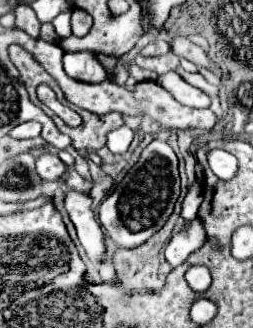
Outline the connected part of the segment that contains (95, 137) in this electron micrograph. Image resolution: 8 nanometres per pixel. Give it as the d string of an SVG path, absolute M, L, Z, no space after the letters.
M83 111L83 115L85 115L83 123L79 127L72 128L53 113L53 121L58 128L63 128L63 132L72 139L72 146L75 149L79 149L79 147L99 147L101 149L107 143L107 133L123 125L123 115L115 113L115 111L105 113L105 115L95 115L91 111Z

